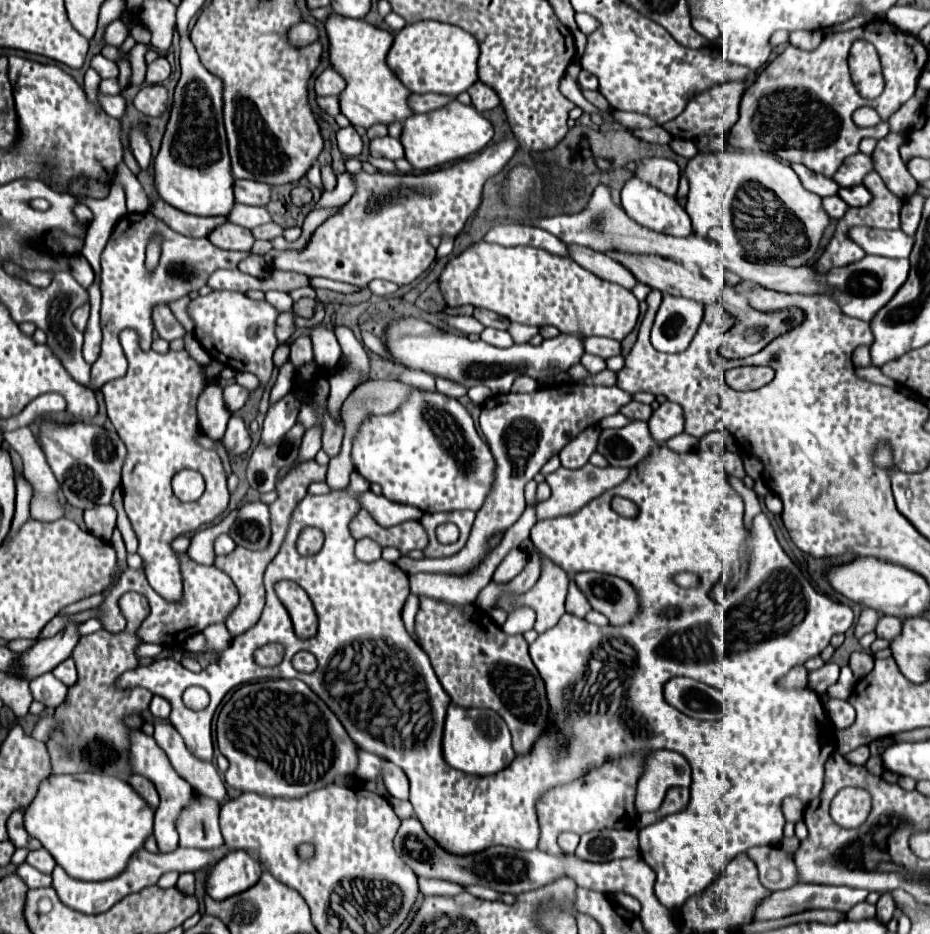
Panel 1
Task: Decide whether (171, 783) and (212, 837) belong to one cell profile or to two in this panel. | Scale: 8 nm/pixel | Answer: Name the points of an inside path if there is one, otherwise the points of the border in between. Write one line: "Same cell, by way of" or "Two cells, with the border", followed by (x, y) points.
Two cells, with the border (179, 845), (179, 834), (175, 827), (175, 821), (178, 819), (179, 813), (189, 804), (191, 797), (195, 793)

